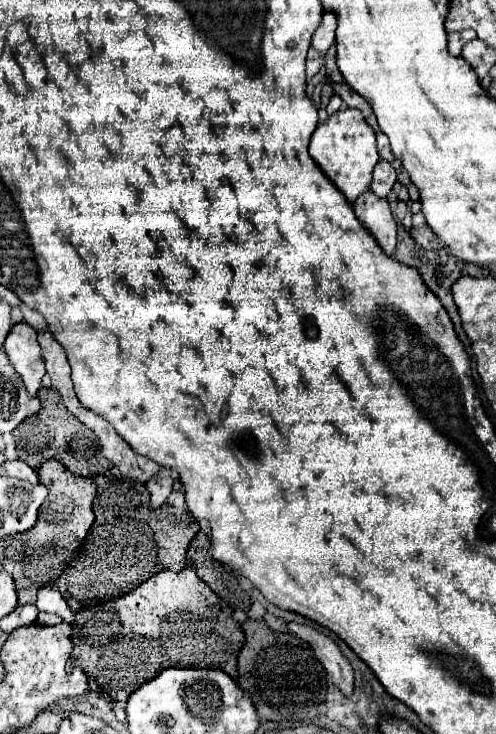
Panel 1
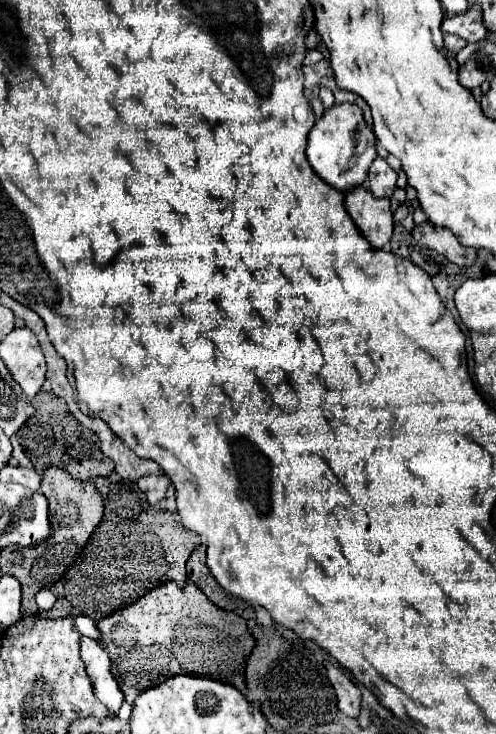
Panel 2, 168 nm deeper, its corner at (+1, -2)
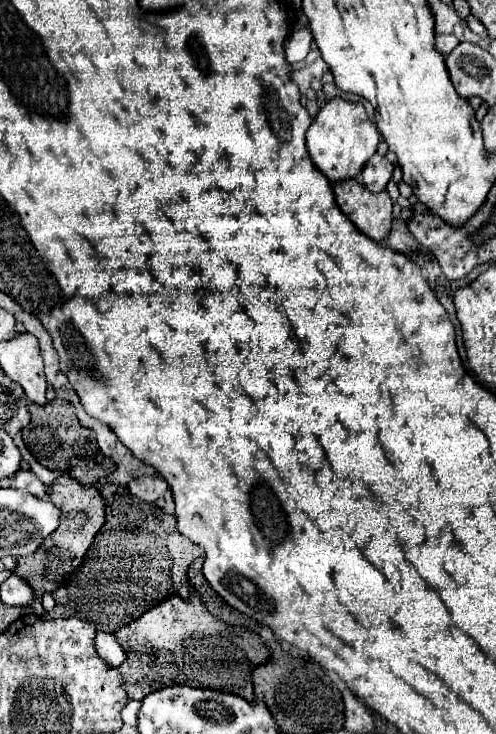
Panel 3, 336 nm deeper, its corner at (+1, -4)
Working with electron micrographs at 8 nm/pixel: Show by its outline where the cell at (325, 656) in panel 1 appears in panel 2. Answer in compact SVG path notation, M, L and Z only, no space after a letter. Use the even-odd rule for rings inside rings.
M328 668L328 678L336 690L338 708L342 710L342 714L346 714L350 718L358 718L358 714L360 714L360 690L358 690L358 686L338 668Z

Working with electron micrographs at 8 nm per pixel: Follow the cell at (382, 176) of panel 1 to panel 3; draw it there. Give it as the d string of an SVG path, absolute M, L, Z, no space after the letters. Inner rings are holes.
M374 154L362 170L362 182L370 192L374 192L374 194L382 192L392 178L392 170L394 170L394 166L386 156Z

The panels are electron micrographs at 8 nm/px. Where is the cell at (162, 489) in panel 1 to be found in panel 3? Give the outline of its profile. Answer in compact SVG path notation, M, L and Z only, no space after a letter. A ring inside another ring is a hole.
M140 476L128 484L128 490L134 496L142 498L144 502L156 502L158 498L164 496L164 492L168 490L168 484L162 476Z

